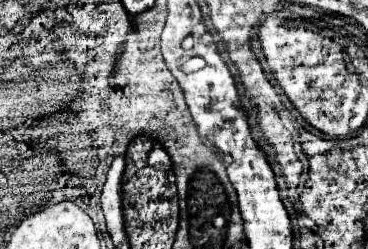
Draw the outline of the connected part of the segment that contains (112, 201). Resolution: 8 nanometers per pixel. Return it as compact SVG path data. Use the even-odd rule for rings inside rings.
M116 157L110 171L108 171L108 179L104 183L102 199L100 199L100 207L102 207L104 217L124 217L122 207L120 207L122 171L124 171L124 157Z

